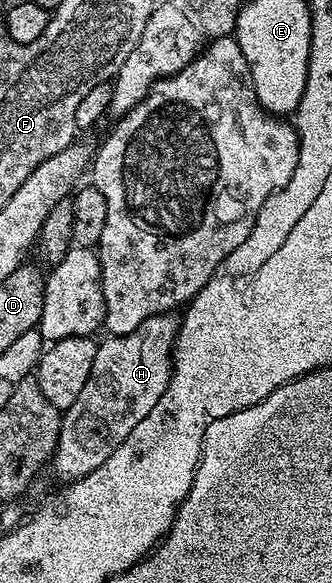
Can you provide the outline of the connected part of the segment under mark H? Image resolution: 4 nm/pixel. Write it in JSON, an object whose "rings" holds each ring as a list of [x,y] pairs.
{"rings":[[[171,312],[159,313],[134,327],[130,335],[108,335],[97,344],[90,376],[82,391],[78,391],[78,399],[63,410],[60,419],[60,434],[50,469],[61,477],[61,482],[77,481],[90,475],[94,467],[102,467],[118,451],[122,439],[154,411],[154,403],[162,399],[172,374],[172,348],[180,330],[179,320],[172,316]]]}

